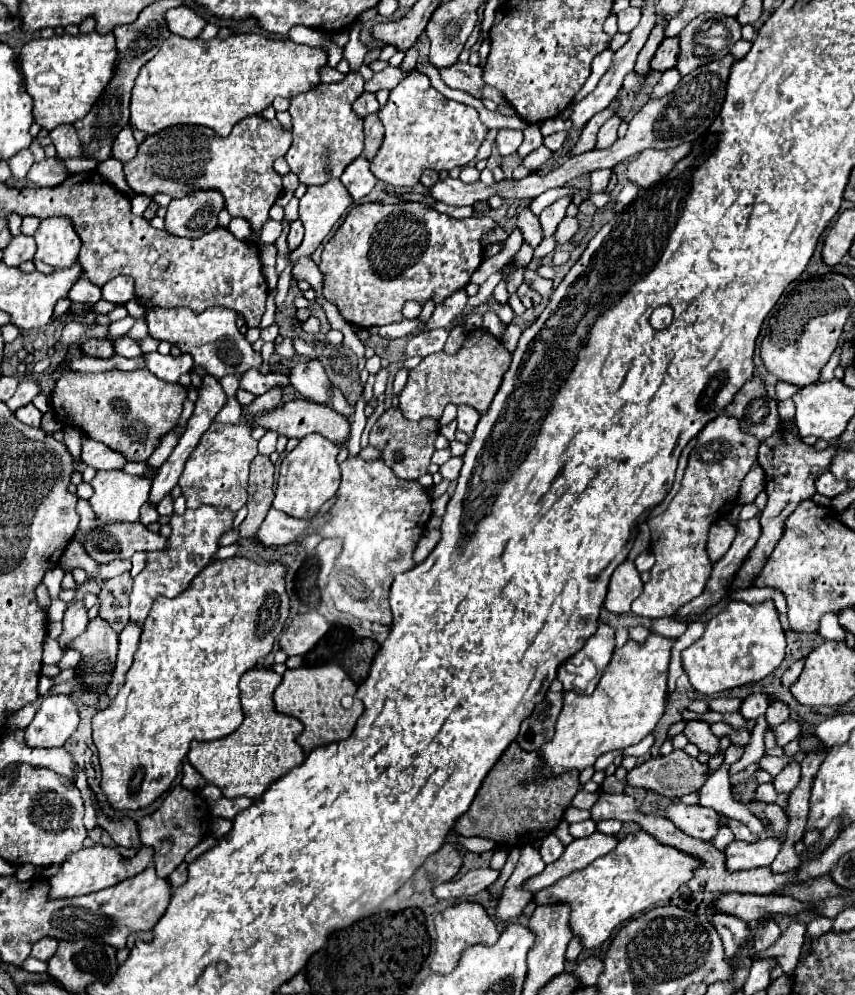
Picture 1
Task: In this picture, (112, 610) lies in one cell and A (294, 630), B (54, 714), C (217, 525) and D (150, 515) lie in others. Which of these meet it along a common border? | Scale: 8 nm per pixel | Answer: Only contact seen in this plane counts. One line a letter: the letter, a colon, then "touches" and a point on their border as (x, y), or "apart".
A: apart
B: apart
C: touches (129, 600)
D: apart

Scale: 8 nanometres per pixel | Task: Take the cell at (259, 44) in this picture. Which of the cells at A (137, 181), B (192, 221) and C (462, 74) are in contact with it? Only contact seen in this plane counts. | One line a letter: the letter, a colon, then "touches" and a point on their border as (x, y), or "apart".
A: touches (206, 126)
B: apart
C: apart

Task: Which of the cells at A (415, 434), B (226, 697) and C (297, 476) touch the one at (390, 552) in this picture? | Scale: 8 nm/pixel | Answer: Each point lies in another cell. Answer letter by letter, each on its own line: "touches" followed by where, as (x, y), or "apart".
A: touches (395, 473)
B: apart
C: touches (340, 477)

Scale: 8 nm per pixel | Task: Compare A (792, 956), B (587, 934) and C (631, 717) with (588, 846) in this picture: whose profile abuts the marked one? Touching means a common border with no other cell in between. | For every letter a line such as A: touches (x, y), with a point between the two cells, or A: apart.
A: apart
B: touches (578, 869)
C: apart

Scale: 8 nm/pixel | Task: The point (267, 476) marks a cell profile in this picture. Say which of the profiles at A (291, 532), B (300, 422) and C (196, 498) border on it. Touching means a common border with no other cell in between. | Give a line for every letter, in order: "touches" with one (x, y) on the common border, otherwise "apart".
A: touches (263, 521)
B: apart
C: touches (248, 477)

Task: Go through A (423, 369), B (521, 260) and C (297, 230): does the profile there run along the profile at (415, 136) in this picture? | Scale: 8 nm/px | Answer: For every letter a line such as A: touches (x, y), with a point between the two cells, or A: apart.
A: apart
B: apart
C: apart

